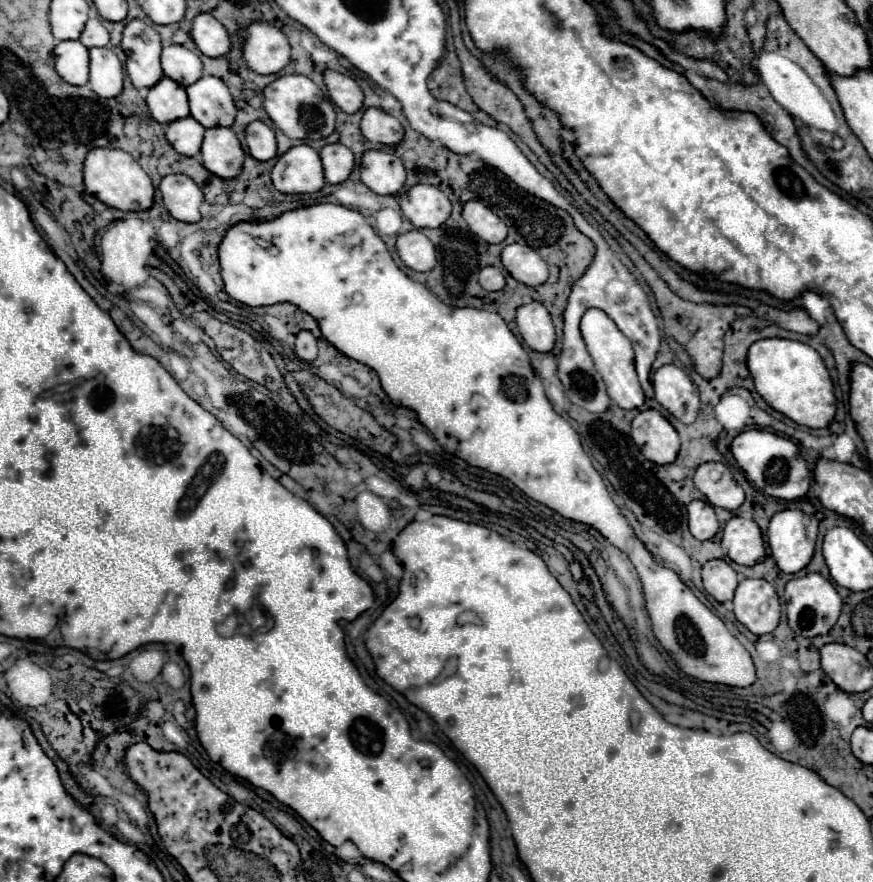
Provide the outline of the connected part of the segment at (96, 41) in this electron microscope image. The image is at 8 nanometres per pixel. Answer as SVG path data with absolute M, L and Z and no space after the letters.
M89 18L85 24L85 30L81 32L79 42L87 48L93 46L107 46L109 44L109 32L105 30L103 22L99 18Z

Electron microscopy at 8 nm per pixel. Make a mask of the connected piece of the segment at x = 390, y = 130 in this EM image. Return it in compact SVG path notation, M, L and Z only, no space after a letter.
M367 108L363 112L363 118L361 118L361 132L367 140L371 142L381 142L381 144L389 144L389 146L395 146L401 142L403 138L403 126L401 122L379 110L379 108Z

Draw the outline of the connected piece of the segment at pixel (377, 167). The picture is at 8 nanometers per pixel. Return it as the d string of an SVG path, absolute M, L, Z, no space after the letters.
M367 150L361 158L361 182L377 194L397 194L405 182L403 162L395 154Z

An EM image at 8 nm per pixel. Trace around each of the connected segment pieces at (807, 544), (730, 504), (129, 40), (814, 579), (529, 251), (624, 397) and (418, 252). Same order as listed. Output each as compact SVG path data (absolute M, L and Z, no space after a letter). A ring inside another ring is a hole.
M801 510L777 512L769 522L767 540L779 570L795 574L803 570L813 556L817 542L817 520Z
M721 462L701 464L693 476L695 488L707 496L713 506L735 510L743 504L743 488Z
M137 18L127 22L121 48L127 56L125 66L135 88L151 88L163 78L163 70L159 64L161 38L151 26Z
M805 574L801 578L793 578L787 582L785 586L785 602L787 602L787 620L789 620L789 628L805 638L813 638L813 636L821 636L827 634L839 614L841 614L841 596L837 594L837 590L833 588L833 584L829 580L825 580L821 574Z
M509 244L501 252L505 270L527 286L539 286L547 280L545 260L527 244Z
M591 308L585 312L583 320L581 320L581 334L585 338L587 350L595 362L595 370L601 374L605 386L607 386L607 394L609 398L625 410L631 408L639 408L645 402L641 384L637 380L637 372L635 372L635 364L633 364L633 346L629 342L629 338L615 326L615 322L601 310Z
M421 230L405 232L397 238L397 254L405 266L417 272L427 272L435 266L435 246Z

